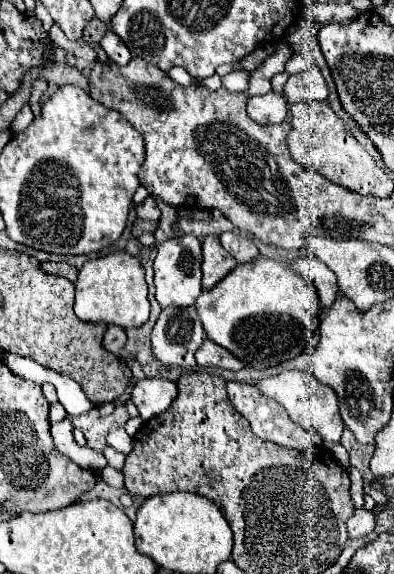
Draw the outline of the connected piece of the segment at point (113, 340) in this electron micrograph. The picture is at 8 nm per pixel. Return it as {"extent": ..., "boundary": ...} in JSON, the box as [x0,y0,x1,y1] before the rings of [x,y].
{"extent":[102,326,126,356],"boundary":[[[108,326],[108,332],[104,336],[102,346],[104,346],[104,350],[118,356],[120,350],[126,346],[126,332],[122,328],[118,328],[118,326]]]}

